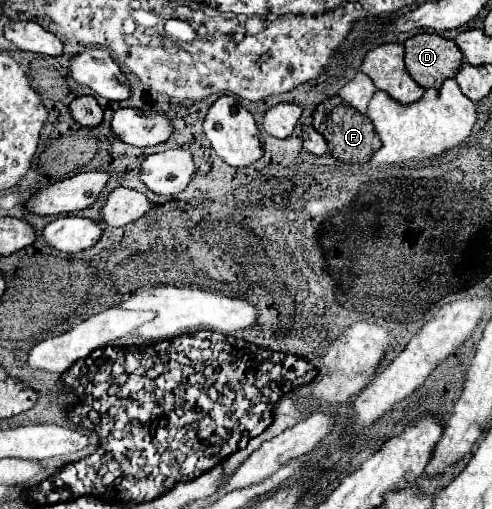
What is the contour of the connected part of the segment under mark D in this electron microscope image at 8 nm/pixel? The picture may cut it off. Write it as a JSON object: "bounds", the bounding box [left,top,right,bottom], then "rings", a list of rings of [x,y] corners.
{"bounds":[404,34,462,90],"rings":[[[416,34],[414,38],[406,40],[404,46],[406,46],[406,68],[422,88],[440,90],[442,82],[454,78],[462,68],[462,52],[458,50],[458,46],[452,40],[440,38],[438,34]]]}

